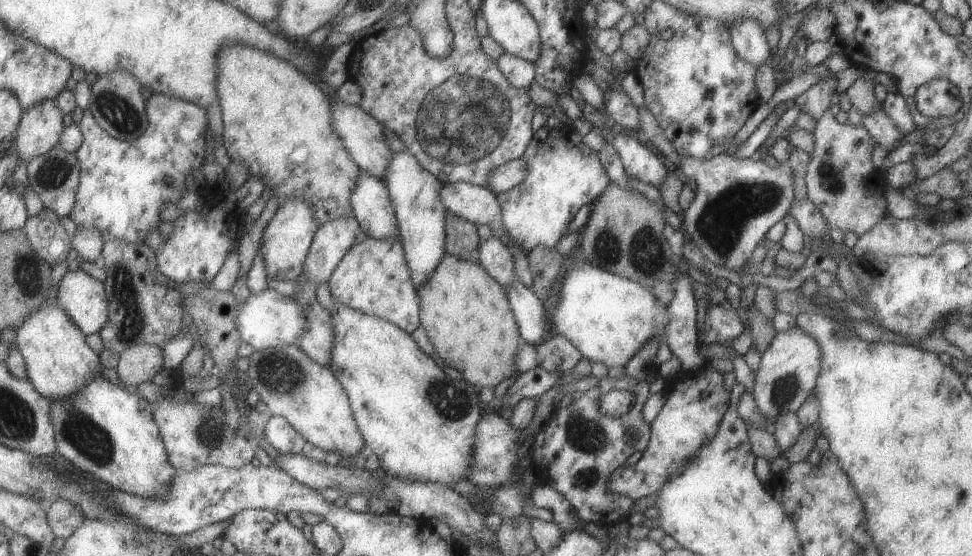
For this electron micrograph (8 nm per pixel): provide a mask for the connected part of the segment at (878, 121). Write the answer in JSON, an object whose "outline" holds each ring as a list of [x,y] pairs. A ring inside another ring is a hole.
{"outline":[[[874,109],[869,115],[863,115],[863,127],[876,144],[888,153],[899,146],[904,135],[895,123],[881,109]]]}

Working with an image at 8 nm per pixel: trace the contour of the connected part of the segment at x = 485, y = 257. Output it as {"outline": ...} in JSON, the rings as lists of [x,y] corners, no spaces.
{"outline":[[[491,237],[478,244],[478,262],[483,270],[502,288],[514,281],[514,262],[510,250],[497,238]]]}

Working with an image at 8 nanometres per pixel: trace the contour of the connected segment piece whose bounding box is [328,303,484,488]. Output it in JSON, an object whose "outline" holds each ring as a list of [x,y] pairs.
{"outline":[[[339,303],[334,304],[333,309],[330,311],[330,317],[334,337],[331,362],[328,364],[328,367],[333,371],[335,378],[339,381],[339,384],[341,384],[345,394],[348,396],[357,428],[364,438],[364,444],[378,458],[384,472],[405,482],[439,483],[449,488],[459,481],[467,479],[468,468],[472,465],[473,445],[476,442],[476,438],[474,437],[475,425],[482,417],[484,411],[483,405],[477,401],[477,389],[463,380],[460,381],[447,377],[442,368],[437,366],[431,360],[431,357],[426,355],[415,344],[410,334],[403,332],[403,330],[386,320],[363,314],[358,310],[347,308]]]}

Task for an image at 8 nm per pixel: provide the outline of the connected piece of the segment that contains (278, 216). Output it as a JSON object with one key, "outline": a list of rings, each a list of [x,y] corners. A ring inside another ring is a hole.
{"outline":[[[297,197],[285,201],[276,210],[262,232],[261,256],[266,276],[271,280],[294,280],[302,275],[302,264],[316,231],[316,222],[310,206]]]}

